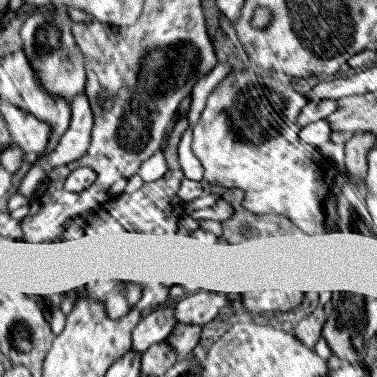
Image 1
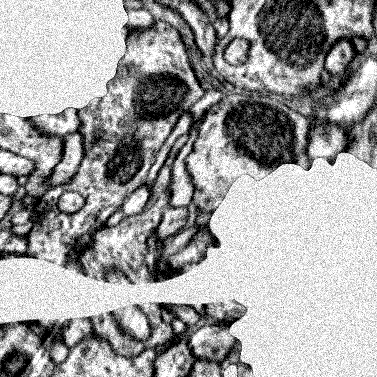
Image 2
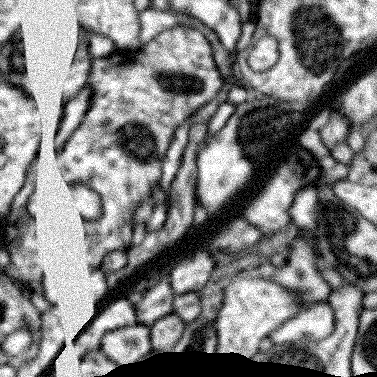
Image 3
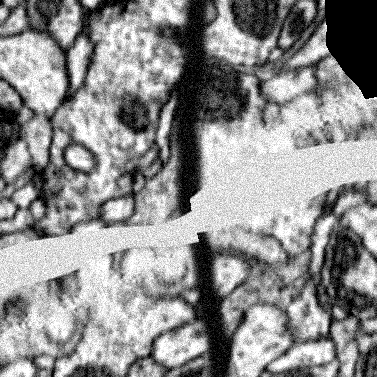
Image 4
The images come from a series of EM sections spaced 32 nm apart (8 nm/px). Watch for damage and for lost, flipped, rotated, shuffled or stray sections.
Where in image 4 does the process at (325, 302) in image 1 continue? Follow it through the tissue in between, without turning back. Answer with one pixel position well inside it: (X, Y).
(311, 318)

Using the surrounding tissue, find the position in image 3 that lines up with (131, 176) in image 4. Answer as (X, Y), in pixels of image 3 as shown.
(133, 227)

